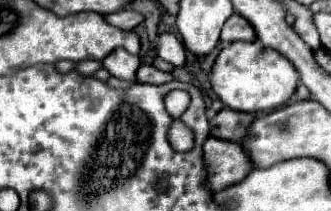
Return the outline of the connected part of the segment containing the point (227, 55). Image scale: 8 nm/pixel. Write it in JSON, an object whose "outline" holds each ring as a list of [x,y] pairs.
{"outline":[[[236,41],[220,51],[212,67],[210,81],[214,93],[226,107],[242,113],[260,113],[260,111],[274,111],[286,105],[290,97],[296,93],[300,77],[294,65],[274,49],[264,49],[258,41],[254,43]]]}

